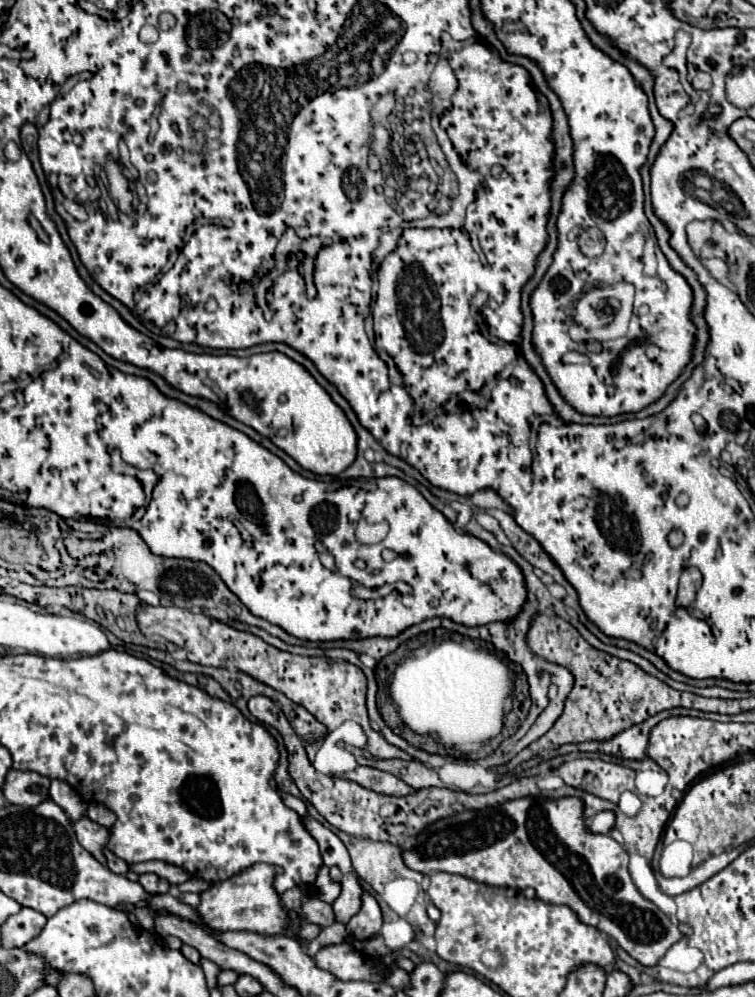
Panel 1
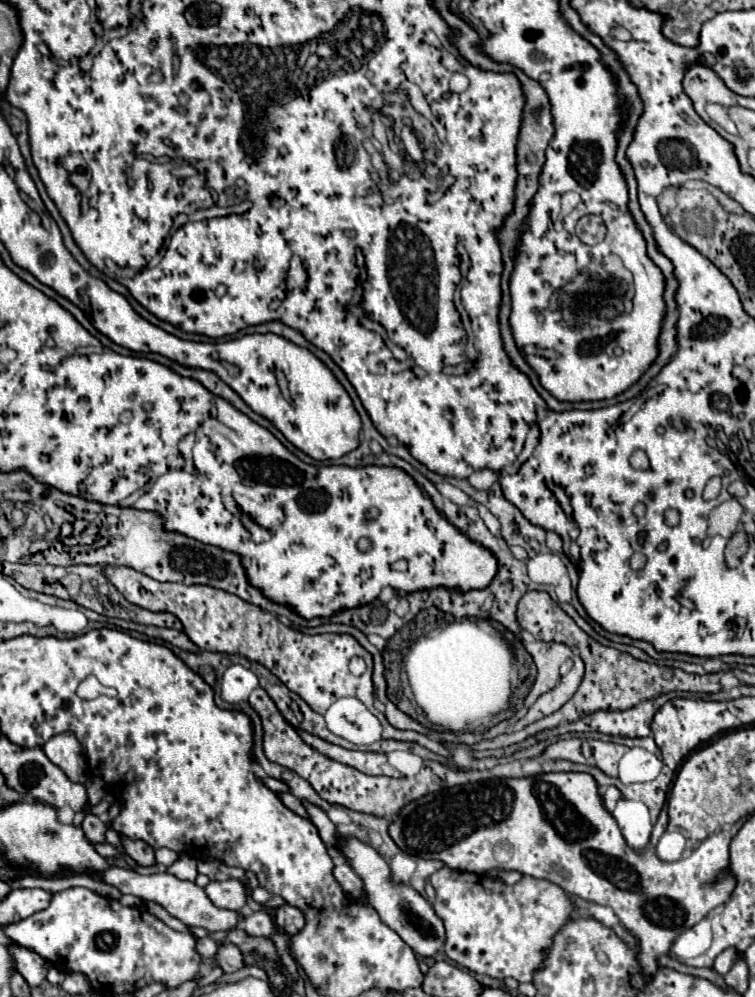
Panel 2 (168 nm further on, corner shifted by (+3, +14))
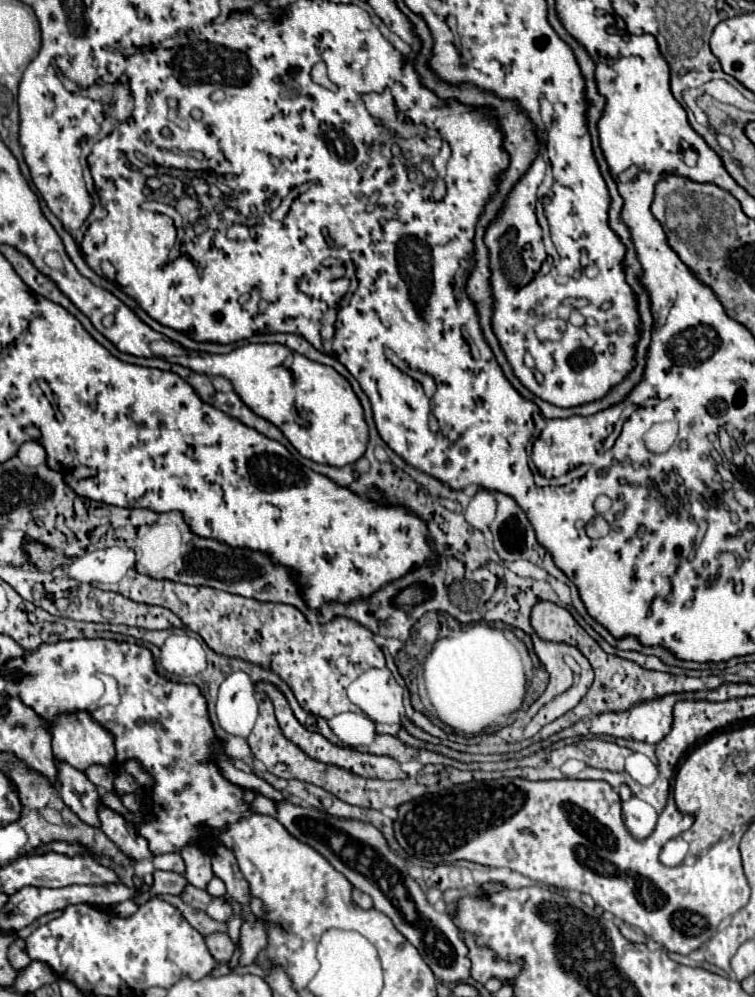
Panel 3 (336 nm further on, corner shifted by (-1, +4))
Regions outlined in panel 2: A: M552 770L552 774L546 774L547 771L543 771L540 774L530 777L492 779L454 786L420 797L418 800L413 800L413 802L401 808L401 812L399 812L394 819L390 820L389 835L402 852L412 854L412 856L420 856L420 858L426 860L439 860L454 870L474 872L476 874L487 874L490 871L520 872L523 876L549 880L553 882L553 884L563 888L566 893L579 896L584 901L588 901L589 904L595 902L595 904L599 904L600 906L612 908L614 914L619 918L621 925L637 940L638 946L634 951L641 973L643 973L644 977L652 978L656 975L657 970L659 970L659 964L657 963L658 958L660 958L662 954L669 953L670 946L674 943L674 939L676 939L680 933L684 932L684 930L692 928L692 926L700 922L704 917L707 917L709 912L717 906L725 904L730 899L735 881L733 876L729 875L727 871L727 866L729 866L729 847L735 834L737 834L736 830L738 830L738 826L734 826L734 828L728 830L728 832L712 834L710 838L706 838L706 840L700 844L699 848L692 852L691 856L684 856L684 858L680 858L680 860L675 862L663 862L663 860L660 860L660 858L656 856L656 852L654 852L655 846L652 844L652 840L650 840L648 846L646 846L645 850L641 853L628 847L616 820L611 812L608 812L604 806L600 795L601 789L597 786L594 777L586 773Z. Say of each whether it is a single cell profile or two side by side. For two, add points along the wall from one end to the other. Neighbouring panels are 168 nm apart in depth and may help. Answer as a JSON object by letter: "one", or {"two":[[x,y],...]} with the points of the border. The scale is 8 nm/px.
{"A":"one"}

